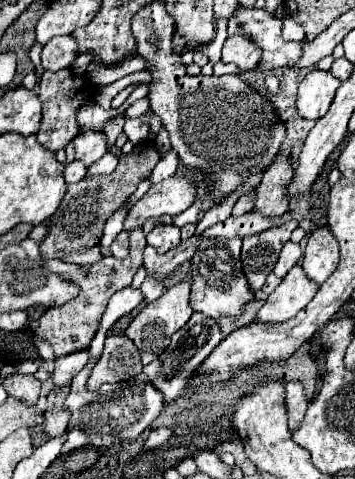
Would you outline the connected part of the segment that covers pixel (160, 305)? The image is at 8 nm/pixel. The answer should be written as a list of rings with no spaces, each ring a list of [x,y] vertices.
[[[182,281],[182,283],[174,285],[174,287],[170,287],[160,299],[148,303],[148,305],[134,317],[134,321],[128,325],[128,329],[124,331],[126,337],[130,337],[130,339],[134,341],[134,345],[138,347],[144,365],[148,365],[150,361],[154,361],[154,359],[170,345],[170,337],[172,337],[178,329],[182,329],[182,327],[188,323],[190,315],[194,313],[192,307],[190,307],[190,303],[188,303],[190,285],[192,285],[190,281]]]

